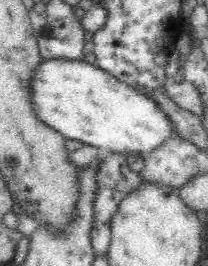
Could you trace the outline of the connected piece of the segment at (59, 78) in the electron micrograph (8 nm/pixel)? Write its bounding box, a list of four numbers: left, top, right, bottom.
[32,59,179,155]

